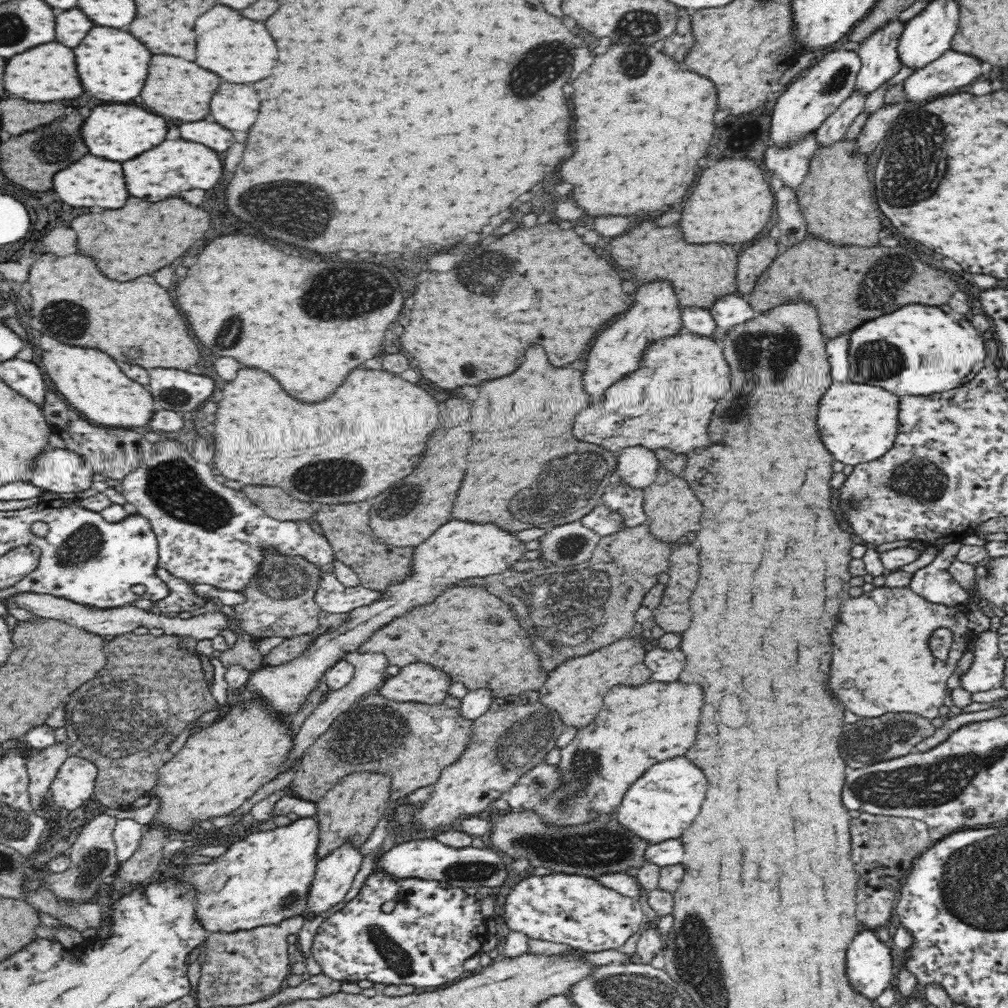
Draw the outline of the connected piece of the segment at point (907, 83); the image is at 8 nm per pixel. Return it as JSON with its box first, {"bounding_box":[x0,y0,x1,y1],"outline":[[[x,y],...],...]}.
{"bounding_box":[903,50,980,106],"outline":[[[948,50],[941,58],[910,74],[903,82],[903,101],[911,106],[952,94],[980,76],[980,62]]]}

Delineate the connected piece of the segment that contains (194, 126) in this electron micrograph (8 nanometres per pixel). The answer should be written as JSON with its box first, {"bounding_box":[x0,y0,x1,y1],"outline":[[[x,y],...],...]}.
{"bounding_box":[178,122,234,152],"outline":[[[184,122],[178,126],[180,138],[188,140],[188,142],[198,142],[204,144],[216,152],[224,152],[230,148],[230,144],[234,142],[232,132],[226,132],[226,128],[212,124],[212,122]]]}

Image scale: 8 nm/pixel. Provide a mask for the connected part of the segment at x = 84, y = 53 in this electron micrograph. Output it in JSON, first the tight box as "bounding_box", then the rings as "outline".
{"bounding_box":[74,28,152,102],"outline":[[[92,28],[86,34],[86,40],[74,48],[74,56],[84,92],[104,102],[130,102],[144,86],[146,68],[152,54],[126,32],[112,28]]]}

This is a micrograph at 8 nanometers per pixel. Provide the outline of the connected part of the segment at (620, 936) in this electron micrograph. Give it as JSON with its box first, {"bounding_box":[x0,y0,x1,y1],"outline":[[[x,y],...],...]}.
{"bounding_box":[504,872,644,952],"outline":[[[554,872],[545,876],[532,875],[526,880],[520,880],[506,896],[504,915],[509,930],[522,932],[528,938],[567,944],[583,951],[600,952],[622,947],[630,936],[640,931],[644,910],[638,898],[622,896],[614,890],[604,888],[594,878]]]}

